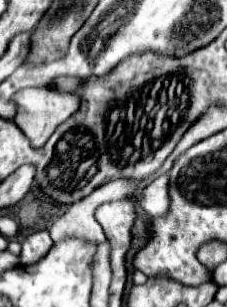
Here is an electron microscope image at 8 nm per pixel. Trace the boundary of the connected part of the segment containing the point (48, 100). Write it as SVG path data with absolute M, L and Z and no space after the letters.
M23 89L17 93L17 125L23 129L35 149L43 147L57 125L79 109L83 97L55 93L53 89Z

